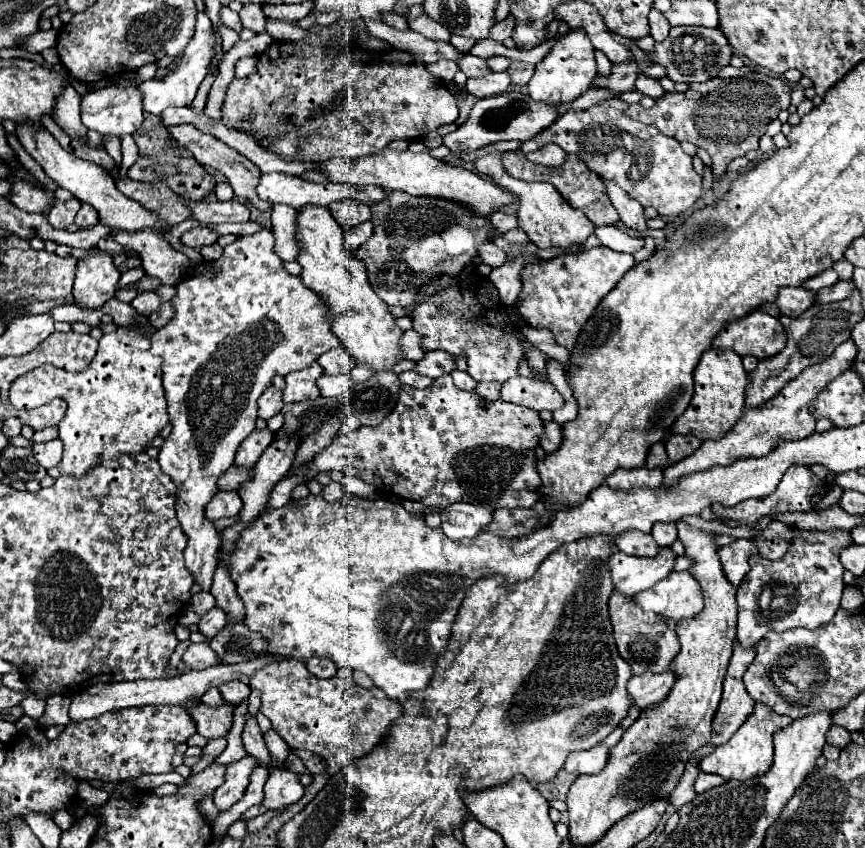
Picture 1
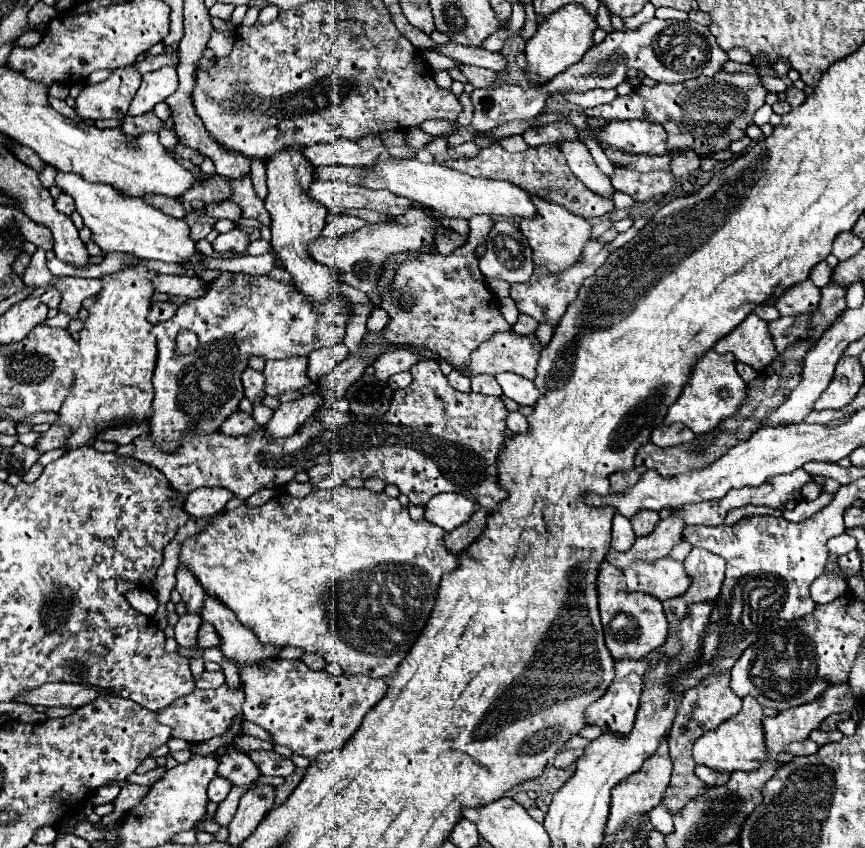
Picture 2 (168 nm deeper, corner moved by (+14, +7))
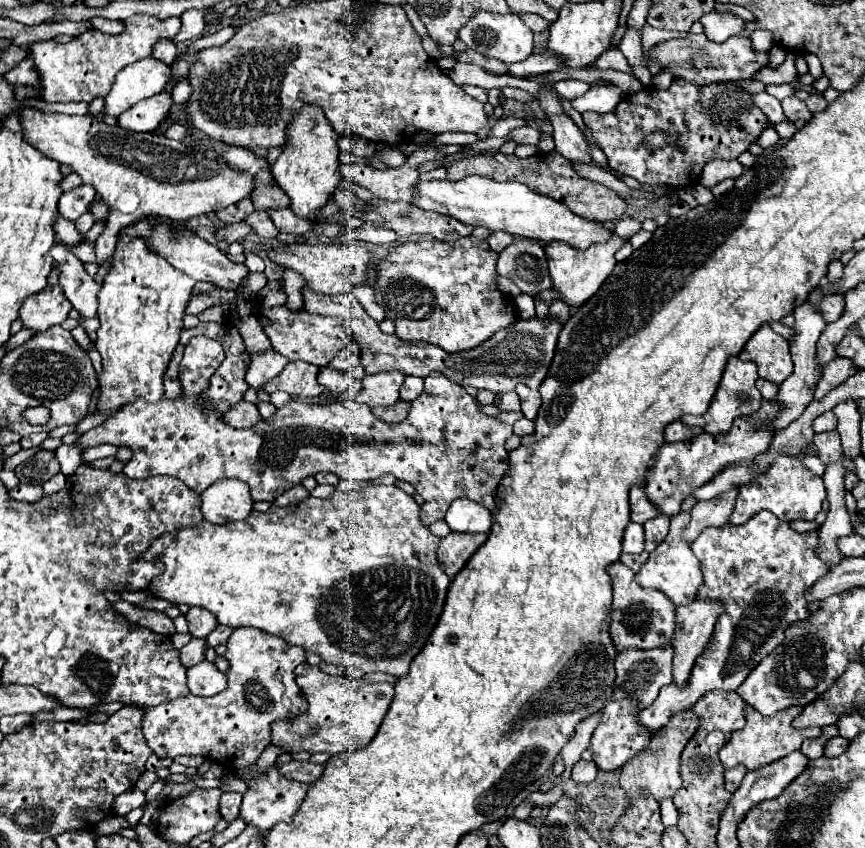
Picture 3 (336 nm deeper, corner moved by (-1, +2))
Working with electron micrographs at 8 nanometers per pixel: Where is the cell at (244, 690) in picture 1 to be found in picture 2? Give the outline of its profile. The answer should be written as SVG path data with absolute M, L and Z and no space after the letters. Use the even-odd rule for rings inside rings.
M206 670L200 676L200 680L196 682L196 688L202 688L202 690L206 690L206 688L220 688L224 682L226 680L224 680L224 674L222 672L208 672Z

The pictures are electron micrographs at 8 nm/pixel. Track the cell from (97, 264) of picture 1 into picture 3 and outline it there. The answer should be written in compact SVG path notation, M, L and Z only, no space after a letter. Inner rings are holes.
M57 217L57 221L55 221L55 231L57 231L57 235L59 235L59 239L67 245L67 247L75 247L79 241L81 241L81 235L79 235L79 231L75 229L75 225L71 223L71 221L67 221L65 217Z

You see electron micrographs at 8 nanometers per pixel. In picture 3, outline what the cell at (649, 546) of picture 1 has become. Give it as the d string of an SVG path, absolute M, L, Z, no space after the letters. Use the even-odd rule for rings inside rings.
M629 523L625 533L623 533L623 551L625 553L641 553L643 551L643 543L645 543L643 525Z

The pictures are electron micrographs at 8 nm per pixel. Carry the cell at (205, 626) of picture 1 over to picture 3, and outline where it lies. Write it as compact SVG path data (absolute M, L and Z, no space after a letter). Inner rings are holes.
M191 639L191 643L187 643L181 651L179 651L179 659L181 659L181 665L183 667L193 667L193 665L197 665L199 661L203 661L205 659L205 647L207 647L207 643L205 643L205 639Z

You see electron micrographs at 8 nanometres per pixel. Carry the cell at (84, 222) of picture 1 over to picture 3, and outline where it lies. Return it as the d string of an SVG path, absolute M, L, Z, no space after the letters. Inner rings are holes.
M79 185L71 191L65 191L59 199L59 213L65 219L79 219L85 211L89 211L89 205L95 199L95 189L91 185Z

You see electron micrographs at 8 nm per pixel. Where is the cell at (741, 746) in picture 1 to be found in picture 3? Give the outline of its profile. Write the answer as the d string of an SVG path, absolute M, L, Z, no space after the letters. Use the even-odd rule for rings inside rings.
M793 705L793 707L787 707L771 717L763 717L759 711L755 709L745 709L745 727L735 731L729 739L729 743L719 751L719 757L721 757L721 763L725 769L731 769L731 767L737 767L737 765L745 765L749 771L753 769L759 769L763 765L769 765L773 761L779 761L783 759L785 755L797 751L803 743L803 739L817 739L821 737L821 729L819 727L811 727L811 729L795 729L791 727L791 721L803 711L803 707L799 705Z

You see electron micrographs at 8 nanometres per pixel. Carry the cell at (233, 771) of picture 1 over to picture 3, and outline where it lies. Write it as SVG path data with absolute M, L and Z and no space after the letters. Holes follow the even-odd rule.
M223 793L221 795L219 813L227 823L231 823L239 817L239 809L241 809L241 795L239 793Z

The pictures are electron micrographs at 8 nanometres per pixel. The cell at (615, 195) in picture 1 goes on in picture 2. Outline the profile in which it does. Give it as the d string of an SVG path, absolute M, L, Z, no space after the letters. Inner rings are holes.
M584 142L560 144L560 148L564 148L568 166L580 182L584 182L594 194L598 194L602 198L614 196L616 190L612 188L608 176L600 172L600 168L596 166L596 162L594 162L594 158L592 158L592 154L590 154L590 150L586 148Z

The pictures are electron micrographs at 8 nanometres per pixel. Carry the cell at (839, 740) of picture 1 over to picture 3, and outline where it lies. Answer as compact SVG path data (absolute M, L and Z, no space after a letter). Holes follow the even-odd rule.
M835 735L835 737L831 737L831 739L827 739L827 741L825 741L823 755L825 755L825 757L837 757L837 755L845 753L847 745L849 745L849 741L847 741L847 739L843 739L843 737Z

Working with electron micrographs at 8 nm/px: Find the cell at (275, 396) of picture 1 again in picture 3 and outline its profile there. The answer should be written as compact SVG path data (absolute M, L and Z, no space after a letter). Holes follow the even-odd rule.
M265 351L265 353L253 353L251 355L251 363L249 363L249 369L245 373L245 381L249 387L255 387L255 389L261 389L261 385L273 377L277 377L283 367L287 365L289 361L279 355L277 351Z

